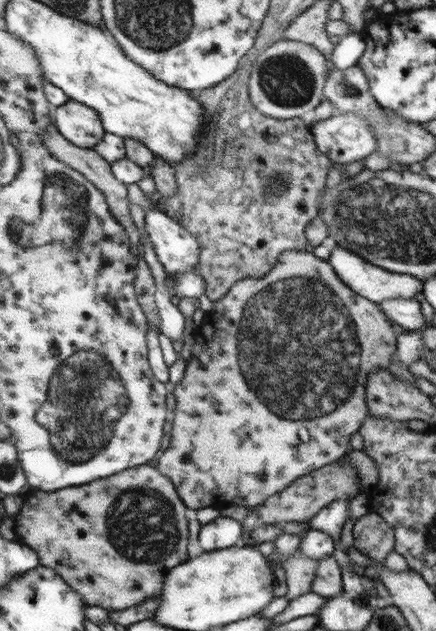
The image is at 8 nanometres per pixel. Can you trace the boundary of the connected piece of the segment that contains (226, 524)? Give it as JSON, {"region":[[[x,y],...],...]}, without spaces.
{"region":[[[219,517],[214,522],[201,526],[200,545],[205,551],[231,548],[242,543],[243,521]]]}

